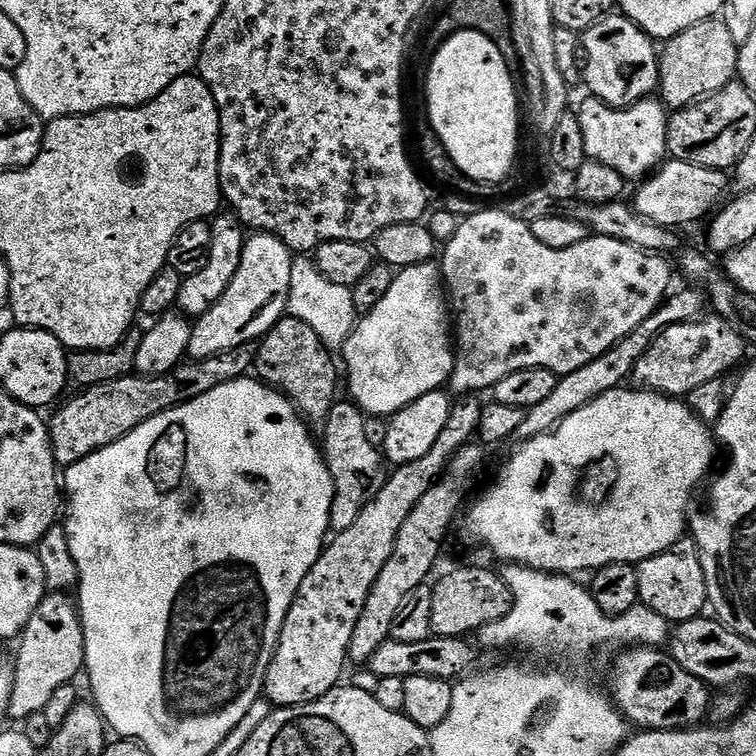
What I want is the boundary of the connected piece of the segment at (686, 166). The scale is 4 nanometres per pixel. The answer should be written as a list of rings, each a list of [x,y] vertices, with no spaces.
[[[669,159],[637,188],[640,189],[636,192],[634,211],[638,215],[650,222],[658,222],[658,226],[680,230],[683,224],[696,224],[703,216],[711,217],[717,211],[718,205],[725,199],[724,191],[730,188],[730,176],[719,168],[694,166],[690,162]]]

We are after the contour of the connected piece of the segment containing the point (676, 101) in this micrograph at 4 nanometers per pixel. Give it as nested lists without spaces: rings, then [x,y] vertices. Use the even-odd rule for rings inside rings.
[[[723,18],[703,20],[663,45],[660,57],[660,87],[659,99],[665,108],[679,110],[688,108],[705,96],[713,96],[718,90],[733,83],[737,79],[738,45],[730,34]]]

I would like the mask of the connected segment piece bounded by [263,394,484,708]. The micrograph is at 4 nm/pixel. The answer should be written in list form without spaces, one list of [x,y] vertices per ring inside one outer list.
[[[464,394],[453,403],[450,410],[450,418],[446,418],[446,427],[442,429],[442,434],[438,434],[438,442],[434,442],[434,446],[425,454],[423,458],[418,458],[418,462],[406,462],[399,465],[395,469],[396,472],[387,477],[382,486],[382,490],[378,490],[378,494],[374,494],[374,498],[370,498],[370,502],[366,502],[366,506],[362,510],[362,514],[358,514],[358,518],[354,521],[354,526],[350,526],[350,530],[342,530],[335,533],[331,537],[330,543],[321,552],[318,562],[314,562],[314,566],[310,570],[310,574],[306,574],[306,578],[302,578],[302,586],[298,586],[298,594],[294,598],[294,602],[290,606],[290,610],[286,614],[286,618],[282,622],[282,630],[280,637],[276,643],[276,649],[272,655],[270,666],[266,670],[266,678],[264,679],[263,695],[269,704],[276,708],[293,708],[294,706],[302,706],[306,702],[314,702],[318,698],[322,698],[331,688],[337,687],[341,683],[340,675],[344,672],[344,664],[349,663],[348,647],[350,646],[350,637],[354,634],[354,626],[358,626],[358,618],[362,618],[362,606],[366,606],[366,598],[370,598],[370,590],[374,590],[374,582],[378,582],[378,574],[382,574],[382,566],[386,566],[390,554],[394,554],[394,546],[398,542],[398,530],[402,530],[402,522],[406,522],[406,518],[410,518],[410,510],[414,510],[414,506],[418,506],[418,502],[422,499],[422,494],[426,494],[426,490],[430,490],[430,486],[434,486],[437,478],[446,470],[446,466],[450,462],[450,458],[454,458],[454,454],[458,454],[458,450],[462,450],[462,446],[473,443],[474,437],[479,431],[482,414],[484,413],[484,404],[481,403],[475,395]]]

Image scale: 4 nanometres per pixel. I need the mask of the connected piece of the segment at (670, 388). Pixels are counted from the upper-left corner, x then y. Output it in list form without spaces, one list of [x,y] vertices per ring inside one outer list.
[[[708,314],[698,320],[663,328],[632,367],[630,380],[640,390],[687,398],[690,390],[703,386],[705,382],[721,379],[725,375],[723,372],[730,371],[743,358],[744,348],[746,341],[731,322]]]

